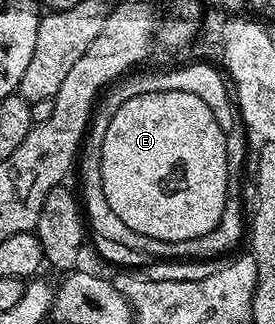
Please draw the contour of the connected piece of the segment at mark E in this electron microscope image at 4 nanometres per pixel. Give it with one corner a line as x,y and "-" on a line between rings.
154,91
126,99
114,111
114,119
106,127
106,139
102,139
102,191
106,191
106,203
130,231
150,239
198,239
198,235
214,231
222,219
222,207
226,207
230,152
227,140
220,118
190,91

